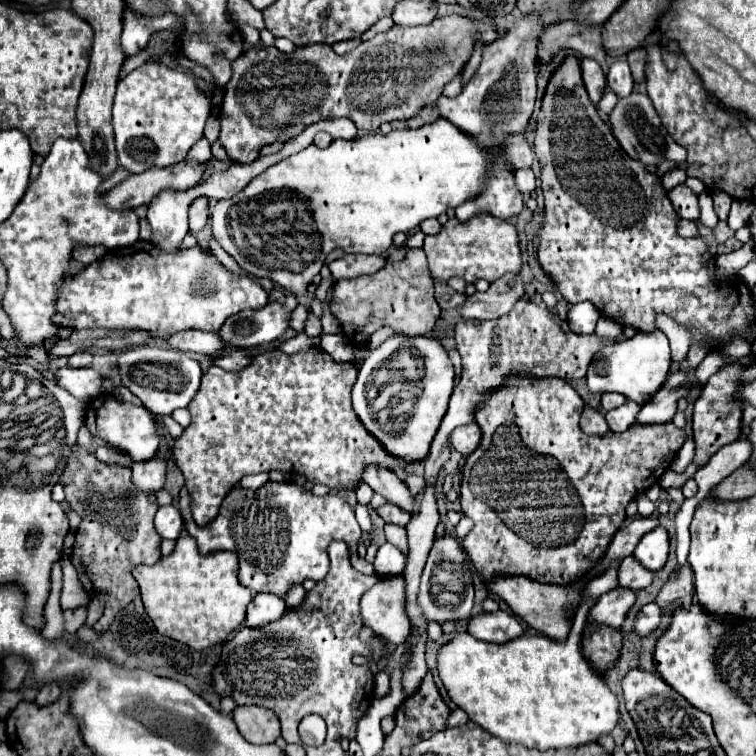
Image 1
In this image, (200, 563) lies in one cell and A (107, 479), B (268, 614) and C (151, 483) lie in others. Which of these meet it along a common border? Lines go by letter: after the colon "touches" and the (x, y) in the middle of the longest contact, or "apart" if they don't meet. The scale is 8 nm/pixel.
A: touches (138, 566)
B: touches (247, 607)
C: apart

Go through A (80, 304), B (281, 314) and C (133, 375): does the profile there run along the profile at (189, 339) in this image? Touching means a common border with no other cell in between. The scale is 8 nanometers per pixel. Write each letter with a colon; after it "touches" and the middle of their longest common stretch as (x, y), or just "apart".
A: touches (190, 328)
B: touches (220, 339)
C: touches (180, 350)

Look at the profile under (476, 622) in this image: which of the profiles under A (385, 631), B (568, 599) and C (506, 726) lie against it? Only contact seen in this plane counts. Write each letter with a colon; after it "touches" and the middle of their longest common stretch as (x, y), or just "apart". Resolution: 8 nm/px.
A: apart
B: touches (514, 613)
C: touches (492, 642)

